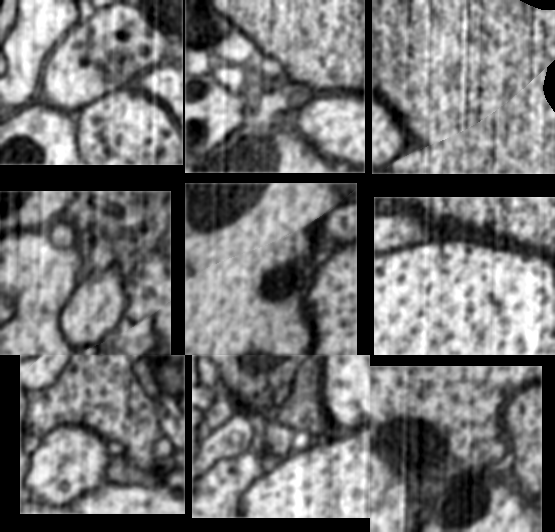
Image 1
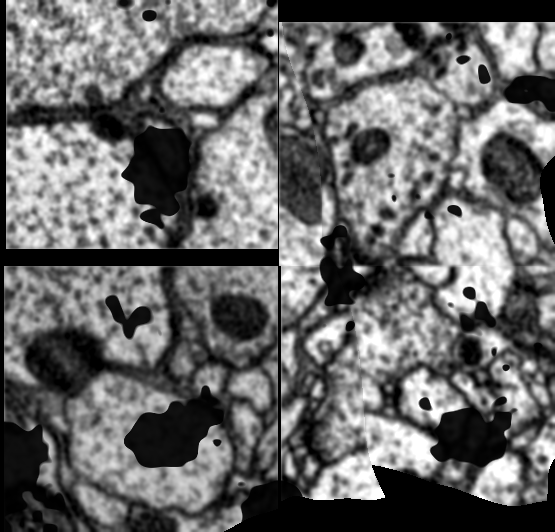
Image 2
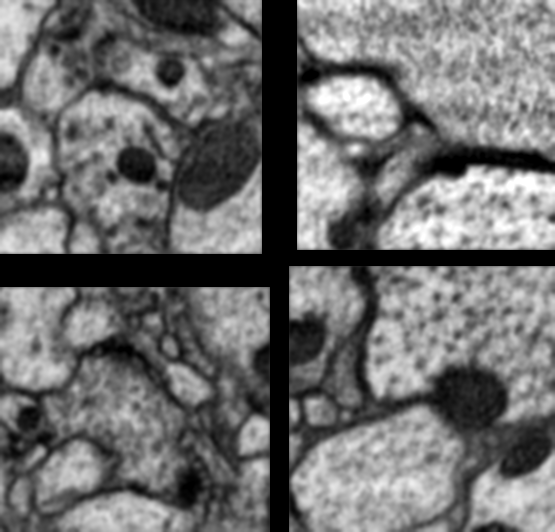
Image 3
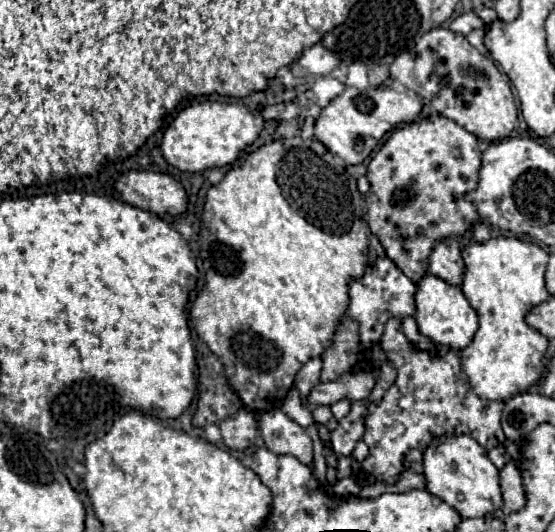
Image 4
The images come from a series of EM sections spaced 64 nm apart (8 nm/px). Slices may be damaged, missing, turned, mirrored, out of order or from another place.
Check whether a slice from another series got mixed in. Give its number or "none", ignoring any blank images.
none

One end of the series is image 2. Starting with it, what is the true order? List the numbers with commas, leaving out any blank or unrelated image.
2, 3, 4, 1

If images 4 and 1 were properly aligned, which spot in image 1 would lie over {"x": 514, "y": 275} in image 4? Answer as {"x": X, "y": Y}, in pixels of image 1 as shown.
{"x": 24, "y": 272}

